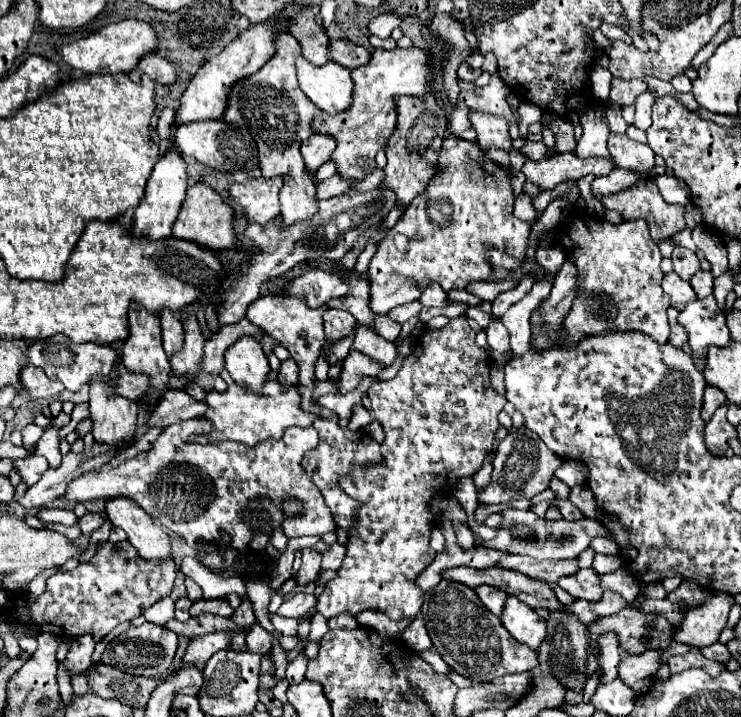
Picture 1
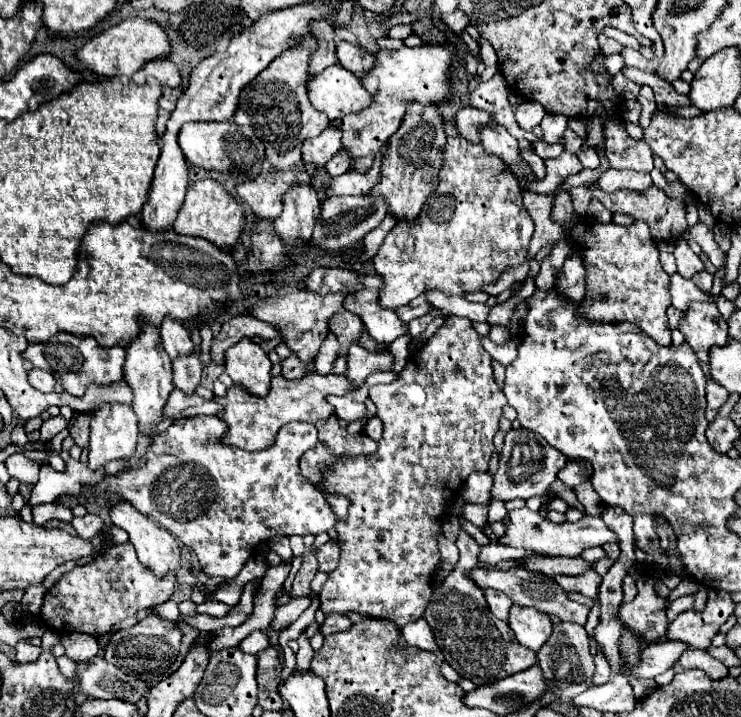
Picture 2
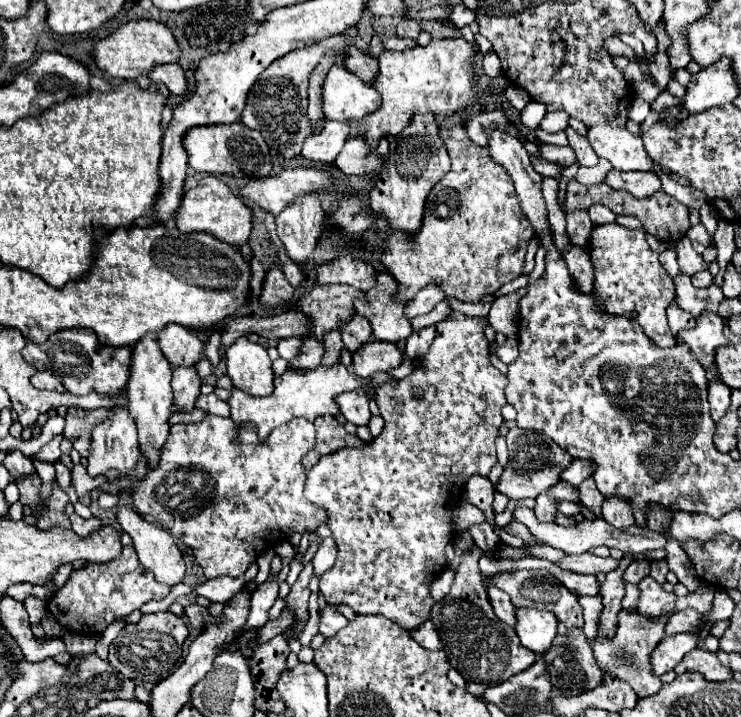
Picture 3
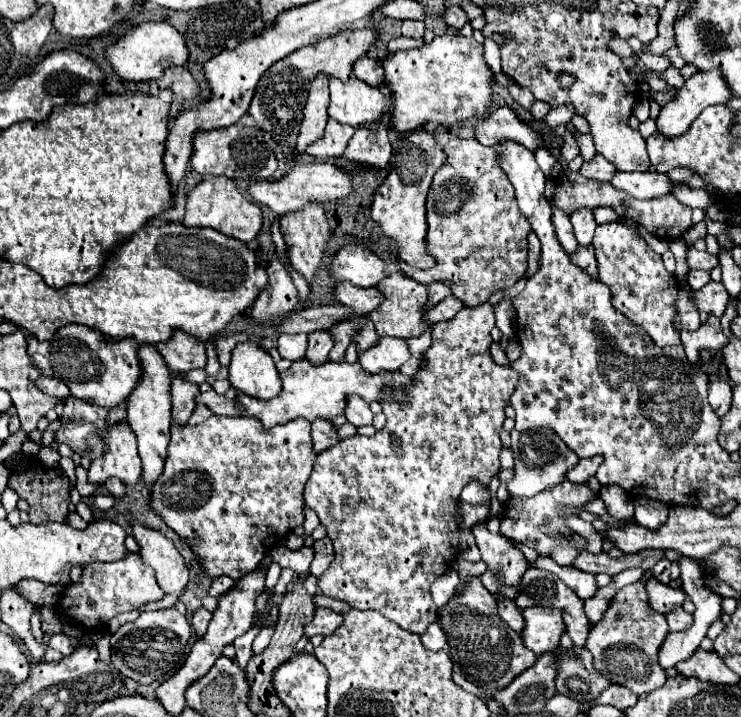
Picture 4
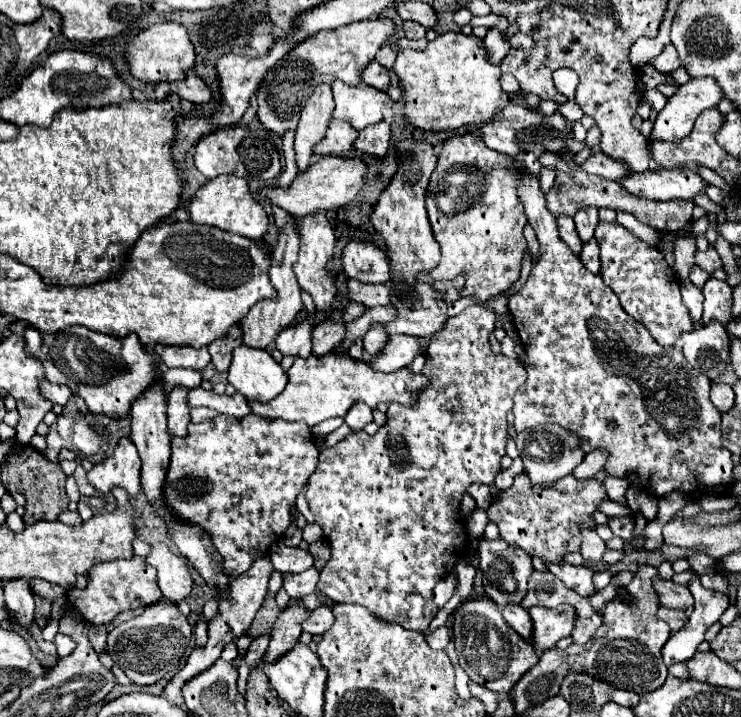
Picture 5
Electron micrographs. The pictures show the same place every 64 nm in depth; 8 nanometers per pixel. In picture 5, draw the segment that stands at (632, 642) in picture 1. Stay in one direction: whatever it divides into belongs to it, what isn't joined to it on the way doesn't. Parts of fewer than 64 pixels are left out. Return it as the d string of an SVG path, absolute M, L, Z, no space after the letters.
M658 574L652 578L652 584L660 596L658 604L668 606L668 608L676 608L676 610L688 610L694 606L688 586L680 586L680 584L674 584L672 580L664 580Z

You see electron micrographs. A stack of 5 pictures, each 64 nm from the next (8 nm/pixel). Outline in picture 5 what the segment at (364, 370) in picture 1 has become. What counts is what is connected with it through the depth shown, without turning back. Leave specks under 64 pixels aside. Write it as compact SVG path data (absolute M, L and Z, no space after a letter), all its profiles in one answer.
M390 336L386 348L378 356L368 356L372 368L382 372L394 372L408 366L418 354L422 354L422 344L418 336Z

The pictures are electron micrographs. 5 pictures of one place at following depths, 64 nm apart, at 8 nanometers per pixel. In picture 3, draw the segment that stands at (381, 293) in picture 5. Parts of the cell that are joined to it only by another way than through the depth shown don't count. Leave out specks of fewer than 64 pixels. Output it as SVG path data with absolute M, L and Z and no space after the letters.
M330 284L328 288L316 286L298 302L298 308L304 314L312 316L314 320L312 334L318 340L322 340L324 332L338 328L340 320L348 320L348 316L356 314L356 308L352 308L356 296L364 296L364 292L348 284Z

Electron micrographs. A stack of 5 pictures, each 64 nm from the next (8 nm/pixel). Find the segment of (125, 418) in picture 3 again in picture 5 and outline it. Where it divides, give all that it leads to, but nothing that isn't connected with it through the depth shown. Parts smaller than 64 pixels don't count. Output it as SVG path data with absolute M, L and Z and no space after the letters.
M122 438L114 450L114 454L110 458L106 458L104 462L96 464L90 472L88 472L88 482L104 496L112 494L114 488L124 488L128 492L130 498L138 496L140 492L140 456L136 452L136 446L132 444L130 438Z

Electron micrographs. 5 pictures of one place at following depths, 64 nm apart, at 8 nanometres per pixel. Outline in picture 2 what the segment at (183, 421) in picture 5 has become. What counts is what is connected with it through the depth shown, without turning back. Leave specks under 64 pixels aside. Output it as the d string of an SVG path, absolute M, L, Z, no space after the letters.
M194 330L192 340L196 344L196 352L188 358L180 358L176 362L172 362L172 370L174 370L174 386L178 390L182 390L186 396L196 394L196 388L200 384L200 376L202 376L202 364L198 360L198 348L200 348L200 336L198 330Z

